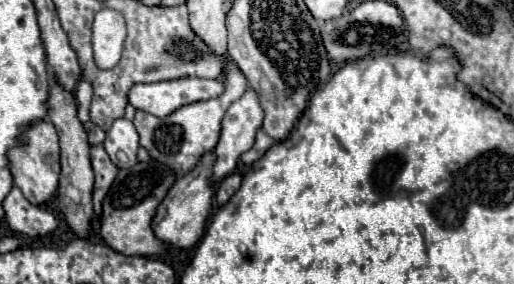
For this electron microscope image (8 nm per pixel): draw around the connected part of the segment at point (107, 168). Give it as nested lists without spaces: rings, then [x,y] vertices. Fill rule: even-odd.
[[[92,145],[90,149],[90,157],[92,157],[92,169],[96,175],[96,183],[94,183],[94,217],[100,215],[100,207],[102,207],[102,199],[106,197],[112,181],[116,179],[118,167],[108,159],[106,151],[102,145]]]

